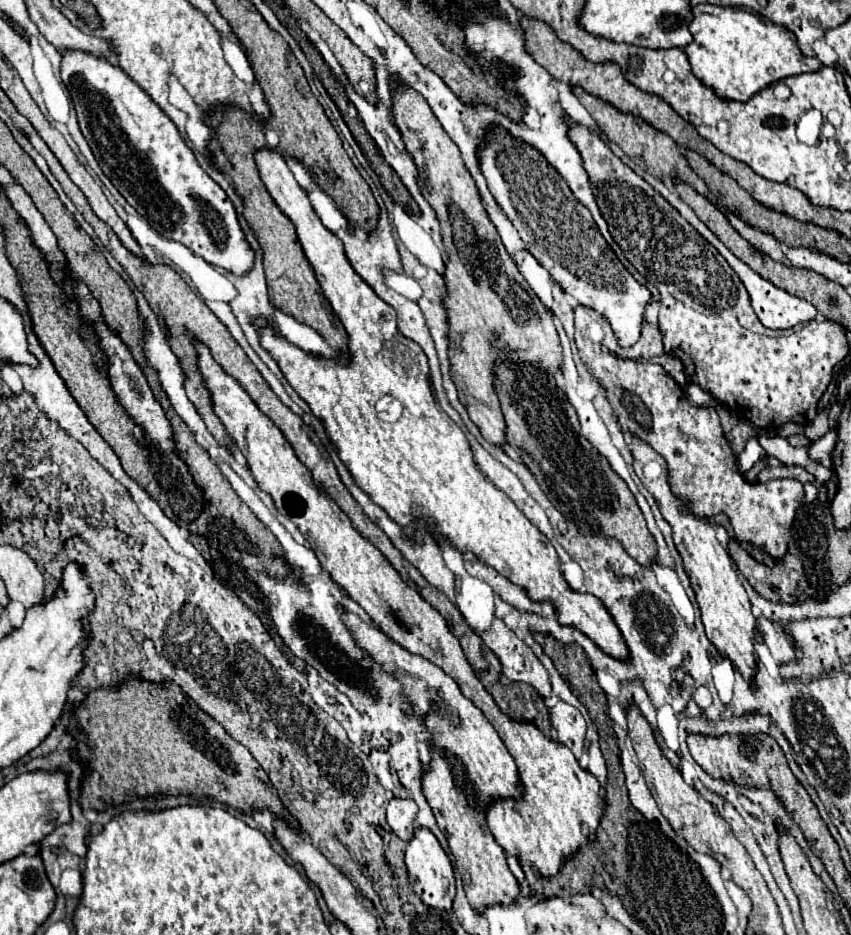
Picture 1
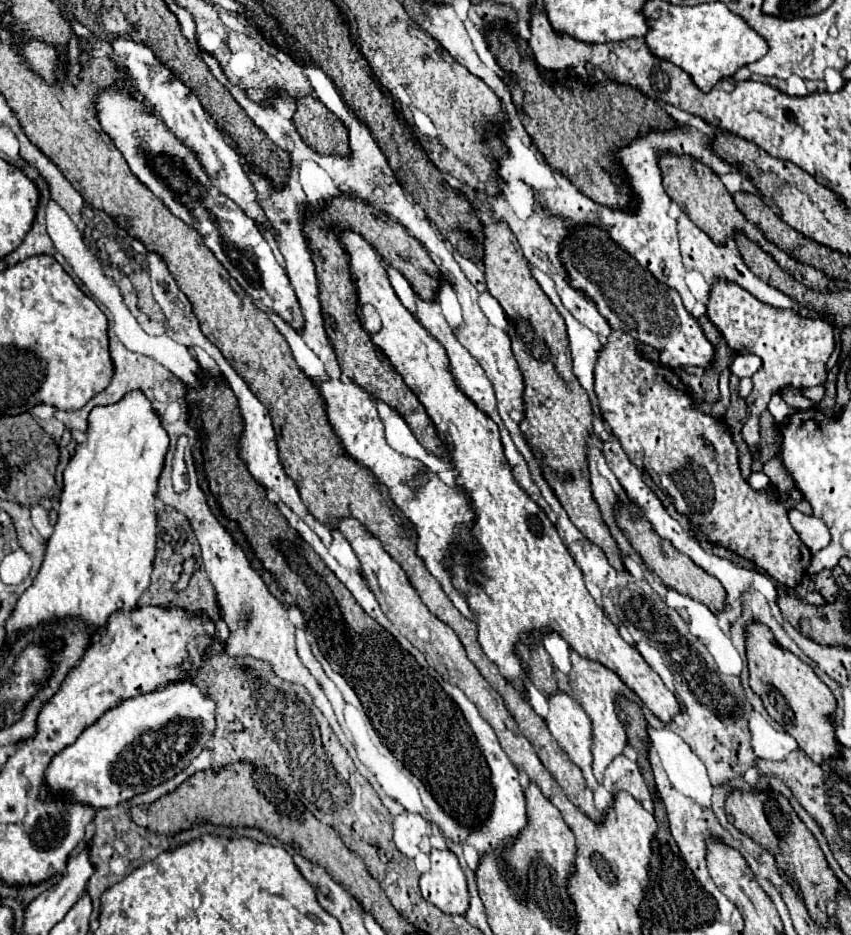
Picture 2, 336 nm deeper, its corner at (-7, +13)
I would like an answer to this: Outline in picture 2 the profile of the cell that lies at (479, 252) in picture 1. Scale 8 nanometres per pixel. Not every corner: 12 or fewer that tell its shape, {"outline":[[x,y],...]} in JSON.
{"outline":[[507,222],[485,282],[523,374],[519,422],[571,522],[623,570],[589,492],[589,396]]}

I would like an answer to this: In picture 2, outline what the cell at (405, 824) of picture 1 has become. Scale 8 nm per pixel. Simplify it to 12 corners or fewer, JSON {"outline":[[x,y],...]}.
{"outline":[[421,814],[395,816],[395,844],[405,856],[429,854],[433,824]]}

